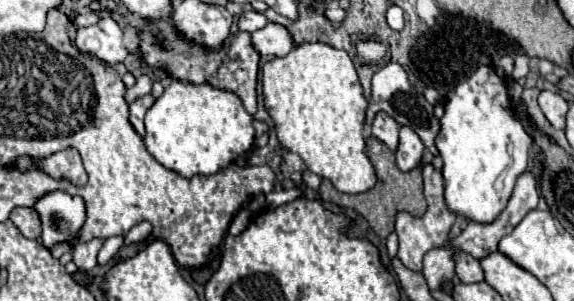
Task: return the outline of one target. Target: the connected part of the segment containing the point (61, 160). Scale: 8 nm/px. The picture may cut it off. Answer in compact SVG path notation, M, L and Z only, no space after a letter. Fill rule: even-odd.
M76 148L60 150L44 160L34 160L30 156L20 156L16 160L16 168L20 172L26 172L32 166L40 168L42 172L48 172L48 176L52 176L52 178L66 178L78 188L82 188L88 182L88 176L84 172L84 166L82 166L82 160L80 160L80 154L76 152Z

